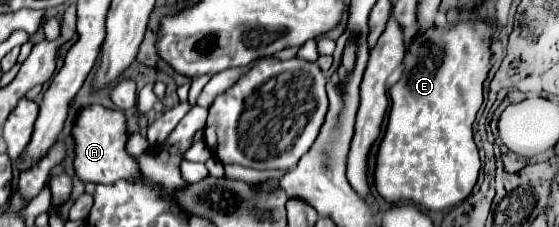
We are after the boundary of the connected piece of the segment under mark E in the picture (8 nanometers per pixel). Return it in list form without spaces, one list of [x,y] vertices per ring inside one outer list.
[[[460,23],[450,31],[430,29],[412,41],[404,63],[404,77],[390,89],[392,109],[388,117],[386,135],[380,143],[376,157],[376,191],[388,203],[412,201],[430,211],[442,211],[464,201],[478,179],[480,157],[472,137],[472,123],[482,105],[482,85],[492,67],[490,51],[490,23]]]

